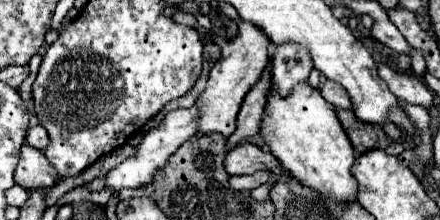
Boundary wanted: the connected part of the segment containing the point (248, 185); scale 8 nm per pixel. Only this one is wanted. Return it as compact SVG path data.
M258 171L254 175L242 175L242 177L230 177L230 187L238 189L238 191L252 191L256 187L260 187L262 183L266 183L270 179L268 171Z

